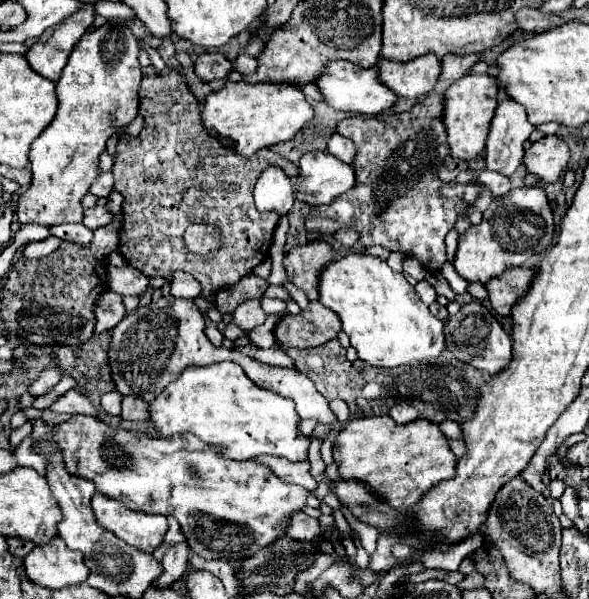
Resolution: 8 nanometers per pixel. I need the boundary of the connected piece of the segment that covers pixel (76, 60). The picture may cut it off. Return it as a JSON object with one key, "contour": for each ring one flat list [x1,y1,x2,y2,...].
{"contour":[[102,25,96,31,86,33,78,45,72,49,66,67,56,83,58,95,58,113,54,121,34,139,30,145,30,169,34,173,30,189,20,195,16,203,16,217,20,223,38,223,38,225,58,225,58,223,82,223,82,197,88,193,90,183,98,175,98,155,104,149,106,141,114,135,114,127,128,125,138,113,138,89,142,81,142,69,138,63,140,45,134,37,130,25]]}

